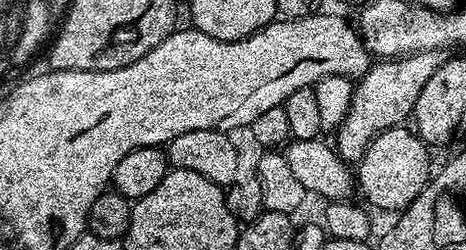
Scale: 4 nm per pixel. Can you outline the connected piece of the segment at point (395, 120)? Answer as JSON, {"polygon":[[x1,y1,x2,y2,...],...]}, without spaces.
{"polygon":[[443,49,422,50,420,53,409,53,406,57,377,60,355,82,348,113,335,134,337,137,334,148,338,156,343,161,358,163,362,159,364,148,379,133,393,129,396,125,404,125,412,117,412,109,416,106,418,95,422,95,422,87,426,87,430,75,434,75,434,71,438,71,445,60,446,53]]}

